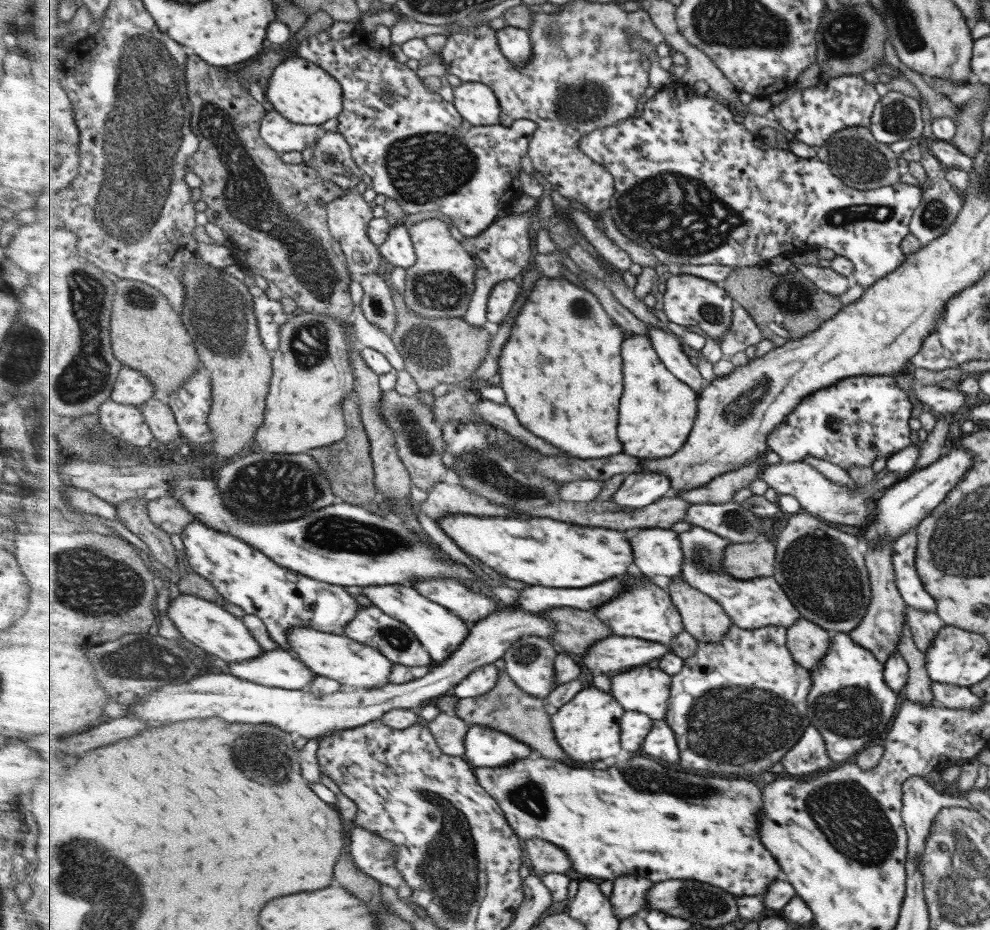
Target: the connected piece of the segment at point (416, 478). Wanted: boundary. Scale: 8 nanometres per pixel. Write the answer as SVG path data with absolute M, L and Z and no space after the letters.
M391 389L382 396L382 415L394 432L399 456L408 468L412 481L429 495L434 484L447 480L450 469L444 463L446 442L443 429L436 424L434 409L423 404L417 395L405 396L398 390Z

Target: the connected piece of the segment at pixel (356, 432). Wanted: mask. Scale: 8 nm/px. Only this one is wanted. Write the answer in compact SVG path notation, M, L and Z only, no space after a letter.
M349 396L343 402L343 418L347 426L347 436L343 440L338 440L329 446L313 448L307 453L318 462L319 473L330 480L330 488L336 494L337 502L360 505L379 516L386 516L377 500L379 490L375 484L376 470L370 438L362 417L362 408L350 400Z

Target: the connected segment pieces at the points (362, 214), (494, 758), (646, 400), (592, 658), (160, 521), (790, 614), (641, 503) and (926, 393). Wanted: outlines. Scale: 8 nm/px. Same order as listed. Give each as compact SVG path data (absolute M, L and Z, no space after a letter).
M354 190L344 194L341 198L335 199L327 207L328 225L333 237L342 245L344 253L347 255L347 264L350 268L350 274L365 275L379 274L381 258L379 246L370 238L370 222L373 218L373 208L369 206L369 194L359 194Z
M479 724L467 731L464 757L472 766L502 767L531 756L537 756L535 750L510 733Z
M628 334L622 344L627 388L621 404L619 438L627 444L627 454L640 459L661 459L686 446L698 419L699 394L684 384L663 364L649 336Z
M613 634L595 644L590 654L582 658L582 665L594 674L605 672L609 675L642 667L651 660L661 660L671 652L667 645Z
M175 498L155 499L148 501L147 505L150 519L171 534L181 535L188 524L196 521L195 515Z
M695 525L687 532L682 532L680 537L686 555L682 578L700 592L717 600L731 617L734 626L747 630L768 626L782 626L788 629L803 618L789 594L774 577L735 580L735 576L731 576L724 565L724 558L726 548L733 543L732 540L715 534L711 529Z
M639 471L630 473L611 501L629 508L643 508L671 494L670 476Z
M914 381L909 385L919 402L927 404L936 415L957 412L965 404L966 394L959 389L944 389L937 386L923 386Z

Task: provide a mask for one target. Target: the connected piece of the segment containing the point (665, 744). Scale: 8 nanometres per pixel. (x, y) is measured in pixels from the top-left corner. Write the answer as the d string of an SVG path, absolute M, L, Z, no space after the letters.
M666 720L654 722L651 732L646 736L641 751L654 758L661 758L668 762L680 762L681 749L679 748L675 731L669 727Z

